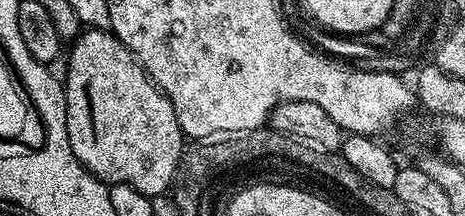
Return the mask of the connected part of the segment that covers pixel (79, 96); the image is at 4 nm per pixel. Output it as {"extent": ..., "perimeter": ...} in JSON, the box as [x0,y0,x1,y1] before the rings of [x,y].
{"extent":[65,29,185,196],"perimeter":[[[84,29],[70,46],[65,89],[67,131],[73,156],[77,156],[79,163],[108,187],[129,184],[137,188],[137,192],[152,196],[164,193],[172,185],[185,149],[185,135],[177,124],[173,104],[156,88],[155,82],[143,71],[143,65],[133,57],[129,48],[125,48],[125,44],[121,44],[110,30]]]}

